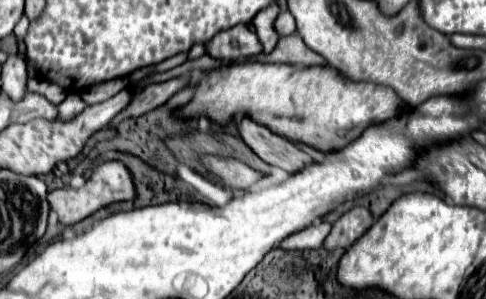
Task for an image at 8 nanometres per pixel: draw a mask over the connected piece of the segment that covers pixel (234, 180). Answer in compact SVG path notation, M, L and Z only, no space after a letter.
M202 155L202 161L230 189L246 191L262 179L262 173L254 171L252 167L248 167L246 163L236 161L236 159L224 159L224 157L216 157L216 155Z

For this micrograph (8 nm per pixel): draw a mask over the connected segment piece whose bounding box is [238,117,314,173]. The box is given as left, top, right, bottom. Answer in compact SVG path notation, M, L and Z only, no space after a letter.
M244 117L238 125L240 137L242 141L268 165L280 167L288 173L298 173L300 169L304 169L304 165L310 165L314 159L304 153L302 149L298 149L292 141L288 141L286 137L274 135L272 131L268 131L262 125L256 125L254 121L250 121L248 117Z

